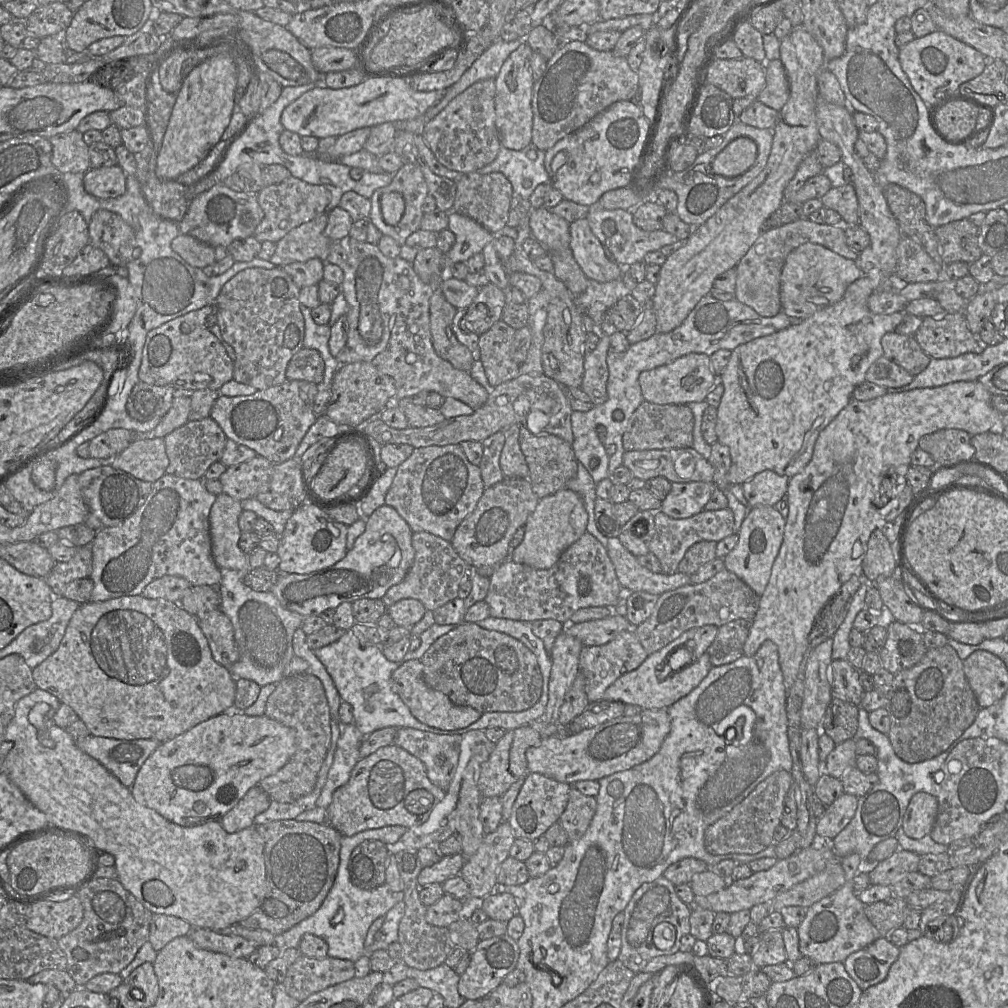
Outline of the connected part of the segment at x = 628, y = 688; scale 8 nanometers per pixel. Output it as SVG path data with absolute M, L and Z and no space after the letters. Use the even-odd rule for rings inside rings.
M692 628L685 631L678 638L676 638L675 640L667 644L662 649L648 655L646 660L637 669L621 675L613 684L611 684L608 687L608 689L605 691L603 695L603 699L608 700L608 701L619 701L619 702L622 702L623 704L638 705L643 709L667 709L676 701L688 695L693 689L695 689L701 683L701 681L707 676L710 669L713 667L713 665L711 664L708 652L705 652L697 660L695 659L695 663L693 665L688 665L687 667L685 667L687 664L684 664L677 668L673 668L673 667L669 667L668 665L664 665L663 662L666 657L670 656L673 652L680 649L679 648L680 645L685 644L687 641L694 638L697 630L698 628ZM678 668L679 669L682 668L682 670L679 673L673 674L672 676L665 678L667 675L666 673L669 669L670 671L674 670L674 672L676 672L678 671Z

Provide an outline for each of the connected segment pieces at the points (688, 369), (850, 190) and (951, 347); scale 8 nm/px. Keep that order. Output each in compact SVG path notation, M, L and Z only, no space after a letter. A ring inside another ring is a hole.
M700 353L684 355L669 364L643 371L639 375L639 384L645 401L650 403L687 404L706 400L719 378L713 373L710 356Z
M852 183L832 187L822 198L823 206L837 211L843 225L859 224L859 202Z
M961 313L924 317L914 337L931 358L954 358L965 353L980 354L984 350L982 340L970 331Z

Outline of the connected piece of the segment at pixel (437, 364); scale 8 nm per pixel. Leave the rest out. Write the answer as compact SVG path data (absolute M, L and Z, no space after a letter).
M353 238L346 241L348 259L342 266L344 279L342 292L347 301L349 323L348 339L336 356L341 364L370 362L382 373L390 376L396 386L396 399L412 397L421 391L434 391L445 398L452 397L468 404L474 410L483 406L490 389L481 386L470 373L455 368L435 351L430 332L430 299L434 286L424 283L408 261L386 257L375 244L359 242Z

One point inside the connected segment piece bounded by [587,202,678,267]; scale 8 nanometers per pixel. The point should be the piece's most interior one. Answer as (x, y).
(624, 243)

